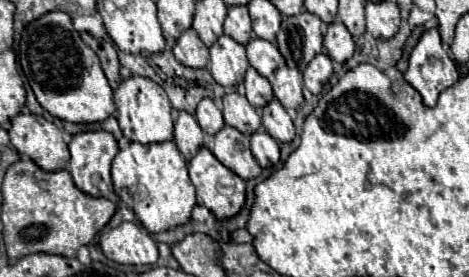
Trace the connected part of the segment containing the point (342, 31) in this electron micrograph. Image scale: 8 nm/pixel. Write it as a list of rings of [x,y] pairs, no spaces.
[[[333,22],[327,26],[327,34],[325,34],[325,42],[323,42],[323,52],[333,60],[333,62],[347,62],[353,52],[355,52],[355,42],[353,36],[349,34],[349,30],[341,24],[341,22]]]

